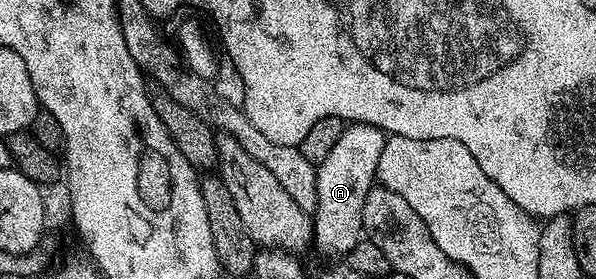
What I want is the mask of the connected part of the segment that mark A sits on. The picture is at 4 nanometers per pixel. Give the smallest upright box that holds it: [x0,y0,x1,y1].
[312,122,387,259]

